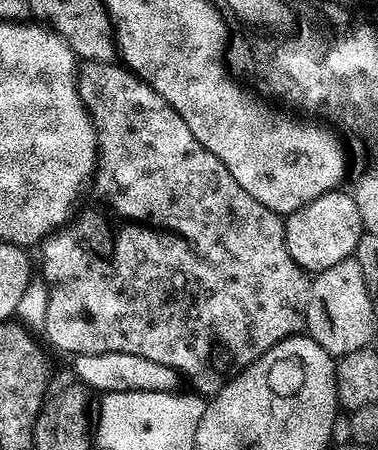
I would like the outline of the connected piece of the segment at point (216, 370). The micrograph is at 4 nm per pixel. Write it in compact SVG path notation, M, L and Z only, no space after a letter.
M87 61L80 66L77 75L77 90L85 105L88 106L89 114L93 118L94 125L97 128L97 145L99 148L99 154L97 156L98 164L95 170L97 193L109 204L109 209L113 213L83 214L84 212L82 212L72 224L68 227L59 229L56 233L50 234L40 246L41 265L39 261L39 273L44 280L45 286L49 288L46 327L43 332L43 337L49 340L59 352L69 353L68 355L76 355L78 353L106 353L107 351L123 351L127 355L143 355L143 359L151 359L155 363L161 363L163 367L171 367L178 375L184 378L184 380L186 377L190 385L188 388L192 390L194 394L198 394L205 399L212 398L213 394L218 393L231 378L244 371L251 363L258 361L271 347L275 347L283 339L298 336L298 334L305 329L305 312L307 311L307 299L309 298L310 274L306 273L304 269L299 268L295 263L295 259L291 259L291 251L287 251L285 222L282 214L271 211L267 207L263 207L263 203L259 203L259 199L251 199L251 195L247 195L247 191L243 191L243 187L239 187L239 183L235 183L235 175L231 175L231 171L227 171L227 167L223 167L223 163L219 163L219 159L215 159L215 155L211 155L211 151L207 151L207 147L203 147L203 143L199 143L199 139L195 139L191 135L191 127L187 127L187 123L183 123L183 119L177 114L175 107L171 107L167 103L167 99L163 99L163 95L159 95L155 92L146 81L141 80L141 78L135 76L134 73L129 72L124 64L110 63L107 61Z

